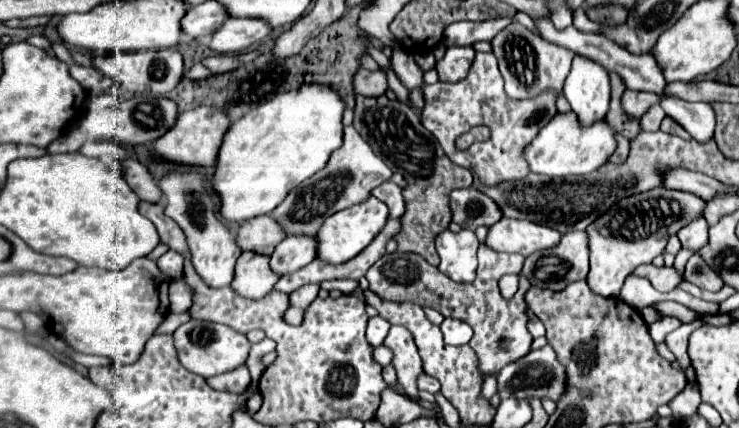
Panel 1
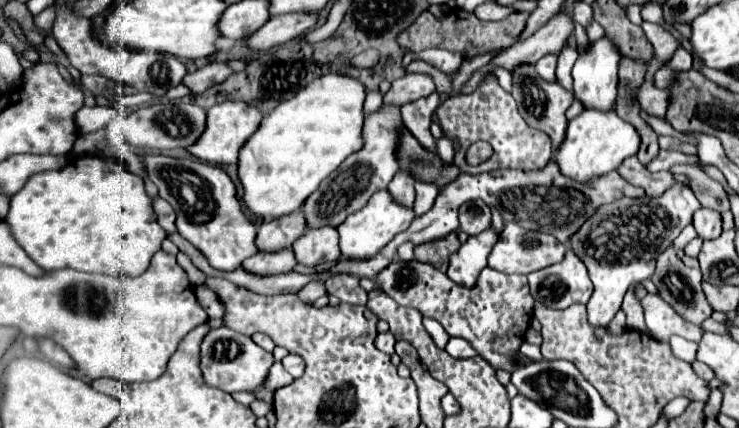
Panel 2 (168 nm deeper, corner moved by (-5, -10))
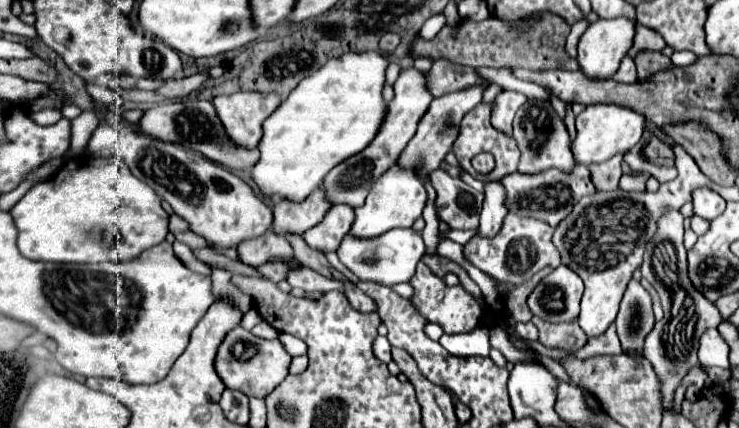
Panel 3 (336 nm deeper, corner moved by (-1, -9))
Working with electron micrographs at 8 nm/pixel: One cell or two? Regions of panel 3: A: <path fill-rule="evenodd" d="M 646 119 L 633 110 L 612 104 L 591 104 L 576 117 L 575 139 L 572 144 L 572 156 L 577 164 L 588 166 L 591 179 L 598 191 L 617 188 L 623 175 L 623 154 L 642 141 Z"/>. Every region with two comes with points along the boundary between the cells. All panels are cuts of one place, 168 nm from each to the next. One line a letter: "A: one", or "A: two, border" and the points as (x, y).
A: two, border (622, 155), (619, 153), (614, 154), (601, 163), (594, 163), (588, 166)

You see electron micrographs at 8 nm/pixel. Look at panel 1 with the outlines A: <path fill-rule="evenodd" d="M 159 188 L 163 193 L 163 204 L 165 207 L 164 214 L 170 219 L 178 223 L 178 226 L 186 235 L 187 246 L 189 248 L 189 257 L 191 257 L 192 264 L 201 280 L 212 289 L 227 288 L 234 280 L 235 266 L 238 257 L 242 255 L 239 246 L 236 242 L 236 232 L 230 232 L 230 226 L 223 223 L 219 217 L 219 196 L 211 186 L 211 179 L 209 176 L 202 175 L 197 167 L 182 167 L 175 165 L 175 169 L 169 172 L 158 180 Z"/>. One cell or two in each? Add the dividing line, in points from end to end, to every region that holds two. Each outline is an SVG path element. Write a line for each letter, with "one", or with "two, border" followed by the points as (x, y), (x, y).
A: one

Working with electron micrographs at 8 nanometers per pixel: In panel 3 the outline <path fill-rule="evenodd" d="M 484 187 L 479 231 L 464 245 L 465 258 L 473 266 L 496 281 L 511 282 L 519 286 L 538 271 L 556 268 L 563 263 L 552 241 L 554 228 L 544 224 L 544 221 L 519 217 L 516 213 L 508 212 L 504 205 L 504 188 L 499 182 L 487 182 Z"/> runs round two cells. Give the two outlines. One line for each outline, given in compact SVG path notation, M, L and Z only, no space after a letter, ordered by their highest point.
M487 182L484 185L484 200L480 214L479 231L476 236L480 238L492 238L498 235L503 228L507 206L504 205L504 188L499 182Z
M507 212L503 228L492 238L473 236L464 245L465 258L477 269L490 275L494 280L511 282L519 286L538 271L544 268L556 268L562 264L557 247L553 244L554 228L544 224L544 221L531 217L519 217L516 213Z

